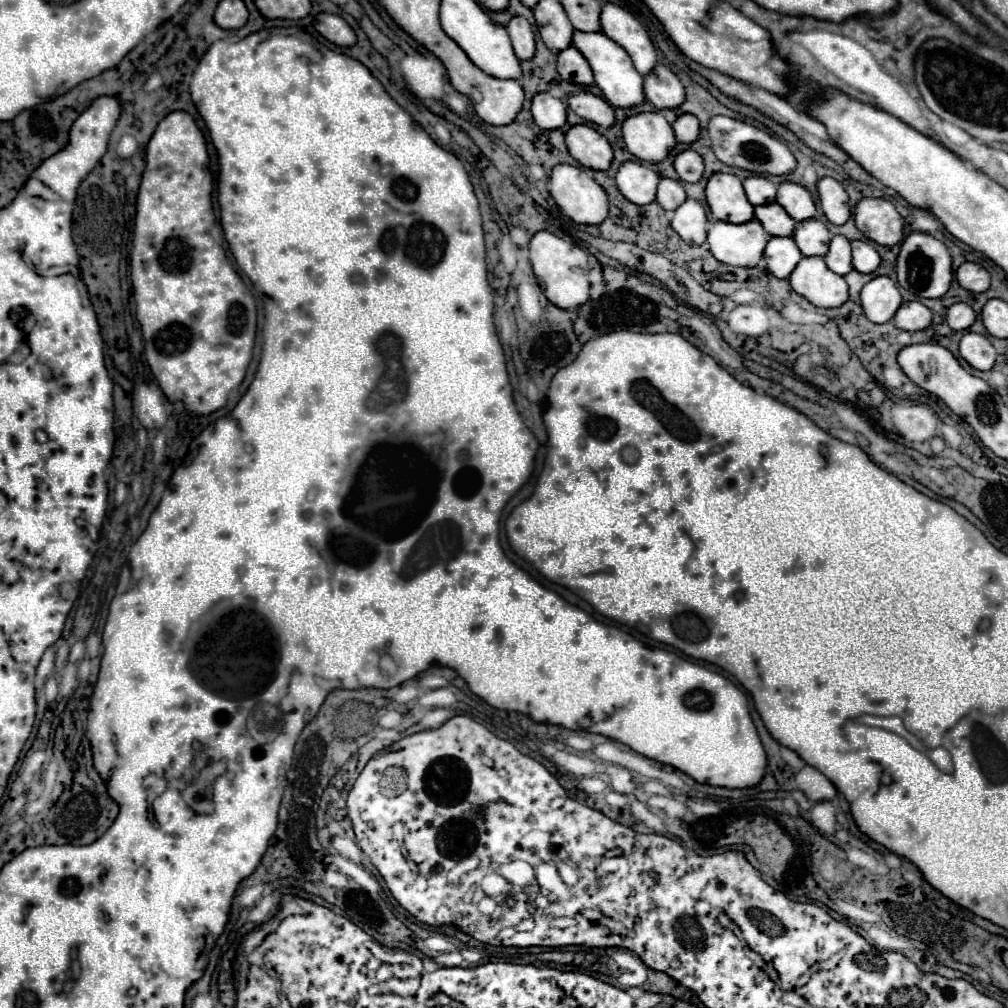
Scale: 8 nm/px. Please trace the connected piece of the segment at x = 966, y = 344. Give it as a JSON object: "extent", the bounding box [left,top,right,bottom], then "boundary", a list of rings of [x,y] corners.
{"extent":[960,331,996,371],"boundary":[[[968,331],[960,341],[960,355],[978,371],[990,371],[996,361],[996,349],[984,335]]]}

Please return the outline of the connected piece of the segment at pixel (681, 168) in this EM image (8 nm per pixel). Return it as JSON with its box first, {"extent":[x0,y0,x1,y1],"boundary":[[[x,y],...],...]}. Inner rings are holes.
{"extent":[674,149,704,183],"boundary":[[[686,149],[676,157],[674,169],[676,169],[676,173],[680,175],[682,181],[698,183],[702,179],[702,175],[704,175],[704,161],[696,151]]]}

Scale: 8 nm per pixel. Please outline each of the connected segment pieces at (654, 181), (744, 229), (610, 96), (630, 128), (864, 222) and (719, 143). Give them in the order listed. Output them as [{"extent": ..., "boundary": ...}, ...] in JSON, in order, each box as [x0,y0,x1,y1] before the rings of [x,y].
[{"extent":[616,161,660,205],"boundary":[[[636,161],[622,163],[616,173],[616,185],[620,193],[636,205],[652,203],[656,199],[658,183],[660,183],[658,173]]]},{"extent":[708,219,770,267],"boundary":[[[756,219],[742,225],[716,221],[708,231],[712,255],[718,261],[734,267],[756,267],[764,255],[768,239],[770,235]]]},{"extent":[574,31,644,109],"boundary":[[[574,31],[574,47],[588,59],[588,63],[592,67],[592,73],[594,73],[594,81],[602,89],[606,101],[612,107],[632,109],[632,107],[644,103],[644,87],[642,87],[644,77],[632,67],[632,61],[628,59],[628,53],[618,43],[608,39],[604,33]]]},{"extent":[622,113,678,163],"boundary":[[[640,113],[628,117],[622,125],[622,135],[628,151],[646,161],[660,163],[678,143],[672,125],[660,113]]]},{"extent":[856,199,904,245],"boundary":[[[860,199],[856,205],[856,227],[878,245],[896,245],[904,239],[904,219],[886,199]]]},{"extent":[708,115,796,175],"boundary":[[[720,115],[712,117],[708,123],[708,133],[712,139],[712,151],[722,163],[730,167],[746,169],[752,173],[768,173],[768,175],[788,175],[796,169],[796,159],[784,141],[744,121],[736,121],[730,117],[720,117]]]}]

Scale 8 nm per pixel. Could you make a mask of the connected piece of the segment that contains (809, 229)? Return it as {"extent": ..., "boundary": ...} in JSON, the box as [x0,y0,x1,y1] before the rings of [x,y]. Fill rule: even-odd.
{"extent":[794,219,830,255],"boundary":[[[818,219],[800,221],[794,231],[794,241],[798,243],[802,255],[826,255],[830,239],[830,231]]]}

